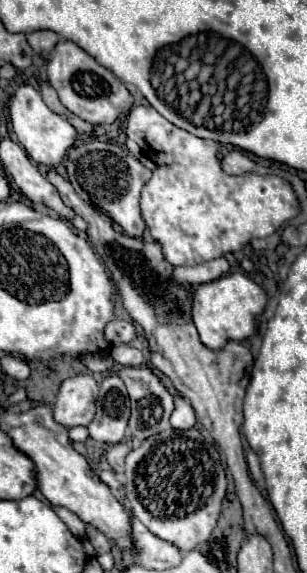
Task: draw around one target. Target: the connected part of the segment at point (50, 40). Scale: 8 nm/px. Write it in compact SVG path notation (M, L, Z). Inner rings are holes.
M37 30L37 32L27 34L27 42L37 54L47 58L51 54L51 50L55 48L55 44L59 42L59 36L51 30Z

